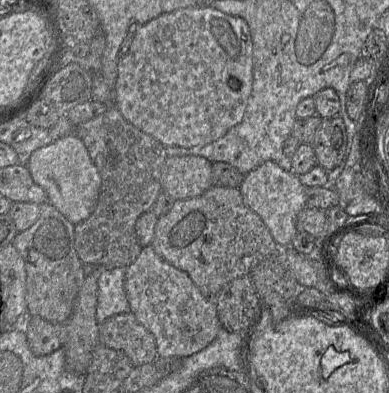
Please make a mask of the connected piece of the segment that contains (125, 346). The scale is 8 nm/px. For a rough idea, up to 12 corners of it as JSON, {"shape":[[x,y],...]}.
{"shape":[[132,312],[99,325],[99,343],[133,366],[158,358],[154,336]]}

